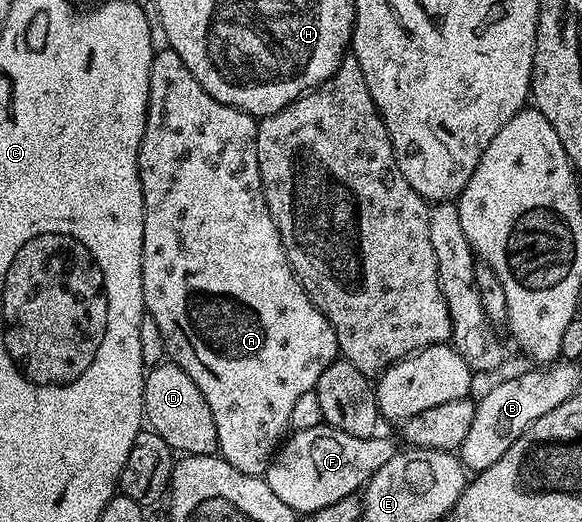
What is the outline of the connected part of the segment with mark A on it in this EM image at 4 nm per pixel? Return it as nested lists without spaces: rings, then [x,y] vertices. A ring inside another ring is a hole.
[[[171,49],[163,50],[157,50],[153,54],[150,65],[150,97],[146,113],[146,129],[142,133],[142,145],[138,153],[138,169],[144,198],[144,240],[142,241],[144,310],[150,318],[158,321],[158,329],[162,329],[162,341],[167,358],[178,364],[188,374],[190,381],[198,385],[202,397],[206,397],[206,405],[210,405],[210,413],[214,417],[216,446],[220,458],[234,465],[238,473],[263,476],[289,430],[288,422],[292,406],[298,402],[298,397],[302,397],[302,393],[315,391],[318,377],[322,377],[326,368],[336,362],[338,358],[336,334],[330,321],[326,321],[322,312],[313,305],[311,297],[304,292],[304,286],[296,280],[296,274],[292,272],[292,266],[280,240],[280,231],[274,225],[274,217],[264,200],[258,169],[257,120],[237,107],[231,107],[210,97],[210,93],[206,93],[206,89],[198,85],[194,73],[186,69],[182,57],[178,57],[178,53]]]

